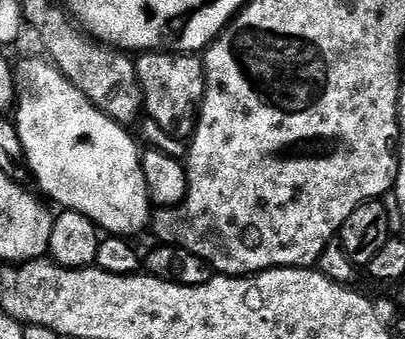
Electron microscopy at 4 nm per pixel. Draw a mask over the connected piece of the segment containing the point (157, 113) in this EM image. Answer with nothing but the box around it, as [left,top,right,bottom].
[135,50,205,134]

